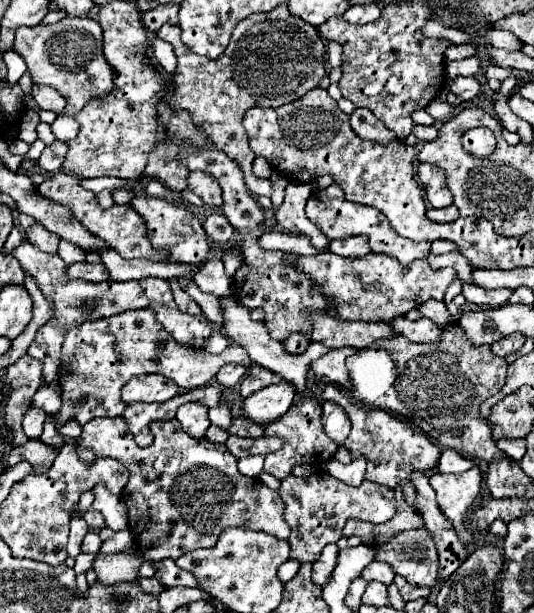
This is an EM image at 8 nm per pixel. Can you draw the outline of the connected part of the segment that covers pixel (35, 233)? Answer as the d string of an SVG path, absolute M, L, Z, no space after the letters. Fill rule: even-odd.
M41 223L31 225L31 227L25 231L25 239L27 239L29 243L33 243L35 247L39 247L41 251L57 253L59 235L53 235L53 233L51 233L51 231L47 231L45 227L41 227Z

